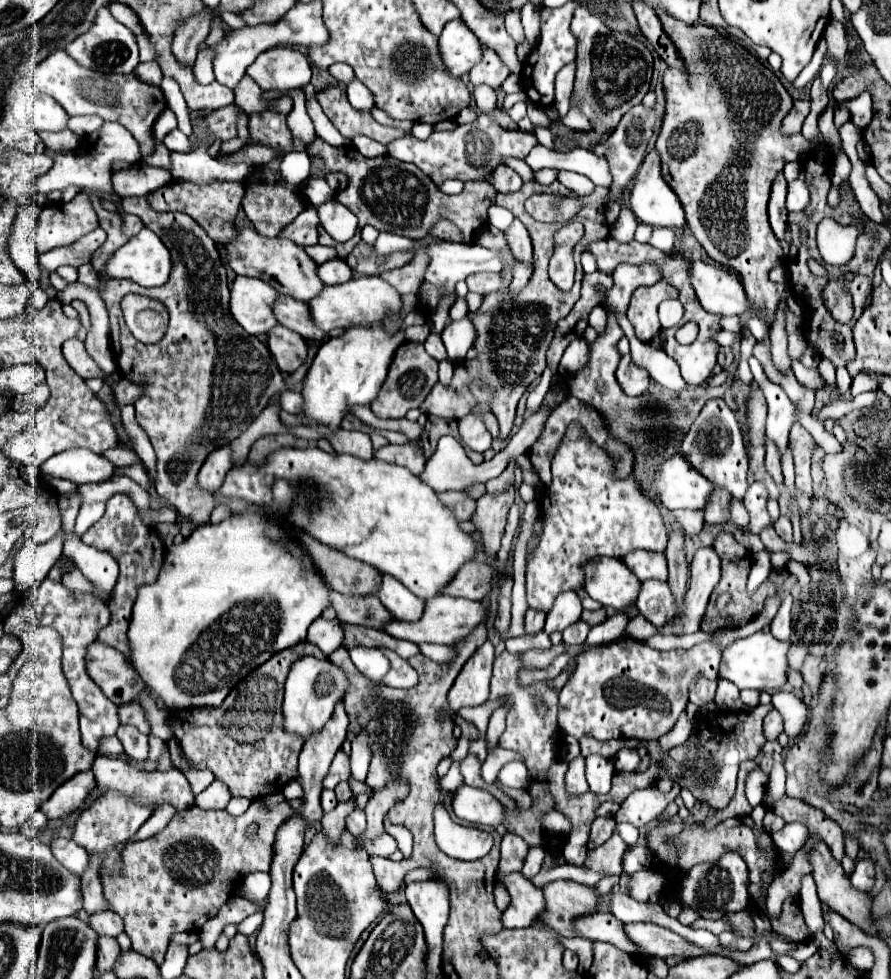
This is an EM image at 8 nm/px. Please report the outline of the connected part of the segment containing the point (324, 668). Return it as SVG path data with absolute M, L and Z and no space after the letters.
M304 655L298 659L298 663L292 663L290 675L286 679L286 693L284 693L284 729L288 733L298 733L302 737L308 737L312 733L318 733L326 721L332 717L334 705L342 701L348 679L344 671L330 663L330 659L314 659L314 655Z

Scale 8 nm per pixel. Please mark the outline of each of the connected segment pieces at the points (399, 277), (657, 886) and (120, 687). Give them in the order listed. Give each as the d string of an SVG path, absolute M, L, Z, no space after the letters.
M418 251L418 255L406 263L400 269L392 269L392 271L384 271L380 277L384 281L388 281L392 287L396 287L398 293L418 293L420 283L422 283L422 275L424 269L428 267L430 257L426 255L426 251Z
M652 869L638 871L630 879L630 897L638 901L648 901L648 897L652 893L658 893L660 889L662 889L662 875L658 875L658 871Z
M94 641L86 653L86 667L94 683L116 705L126 705L138 699L138 691L144 689L142 679L130 667L128 659L114 647Z

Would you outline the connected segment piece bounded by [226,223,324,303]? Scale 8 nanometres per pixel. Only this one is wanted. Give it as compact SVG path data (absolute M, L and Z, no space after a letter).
M238 223L236 227L238 227L238 237L226 245L228 265L232 267L234 273L258 277L258 279L266 281L268 285L272 285L282 295L290 295L304 303L308 299L314 299L314 295L318 295L318 291L322 291L324 283L318 279L318 273L316 273L318 265L316 265L316 261L312 261L308 257L308 253L302 247L294 245L288 239L262 237L248 223Z

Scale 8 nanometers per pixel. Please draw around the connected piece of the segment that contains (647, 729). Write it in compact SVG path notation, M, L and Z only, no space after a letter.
M624 637L602 647L592 647L584 655L576 657L576 661L578 667L574 675L560 691L558 725L576 739L580 739L582 735L592 735L598 741L630 739L630 737L650 741L650 739L660 739L676 725L680 713L688 703L688 687L692 685L694 679L718 677L720 651L714 643L700 643L688 651L656 651L640 641Z

